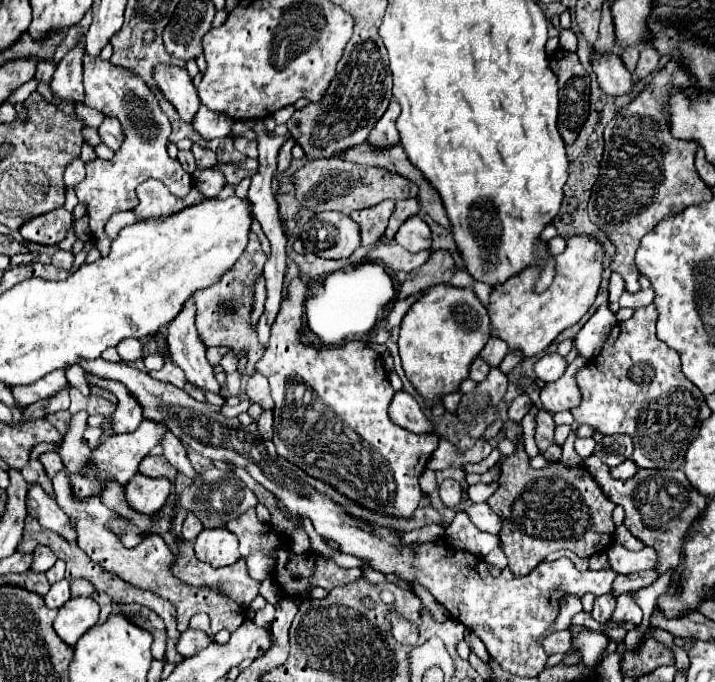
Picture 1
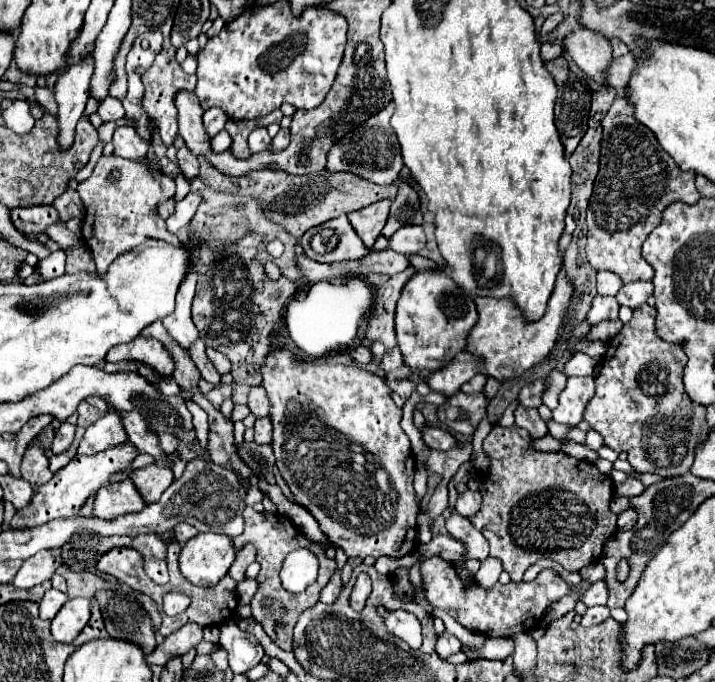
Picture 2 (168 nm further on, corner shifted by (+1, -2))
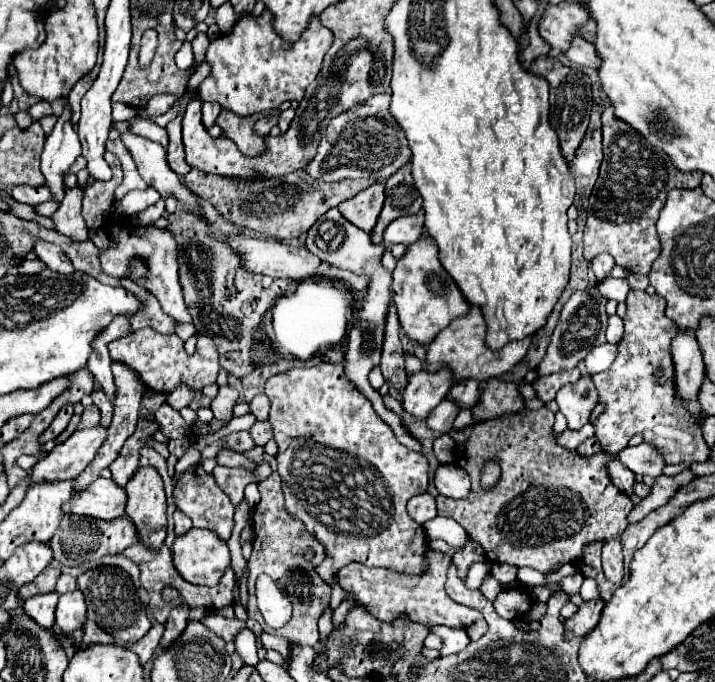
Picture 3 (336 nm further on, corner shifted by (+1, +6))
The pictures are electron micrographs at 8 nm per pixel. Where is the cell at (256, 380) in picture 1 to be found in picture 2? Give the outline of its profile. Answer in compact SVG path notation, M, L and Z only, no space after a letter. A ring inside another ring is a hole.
M252 386L248 392L248 408L256 418L264 418L268 416L268 398L262 386Z

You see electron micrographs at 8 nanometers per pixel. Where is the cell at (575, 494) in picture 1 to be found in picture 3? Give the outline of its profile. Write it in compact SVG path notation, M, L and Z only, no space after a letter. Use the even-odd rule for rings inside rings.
M542 406L538 410L526 408L516 414L502 414L492 420L476 422L462 430L452 428L450 436L456 442L456 464L466 470L472 480L472 488L470 494L460 500L436 496L438 514L454 518L466 530L470 540L478 542L484 548L484 554L492 564L504 562L516 568L528 566L542 574L546 574L554 564L576 560L582 552L582 546L596 540L606 542L602 546L602 568L610 582L620 584L624 578L624 562L618 536L628 526L628 512L634 508L634 502L624 492L620 492L608 476L608 464L612 460L618 460L618 456L610 452L592 454L588 458L578 456L576 450L566 450L554 440L552 424L554 414L546 406ZM490 458L500 460L502 478L490 492L484 492L480 488L480 472Z

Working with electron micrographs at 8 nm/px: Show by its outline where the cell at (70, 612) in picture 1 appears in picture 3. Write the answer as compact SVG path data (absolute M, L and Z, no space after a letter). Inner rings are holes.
M80 590L62 594L56 606L56 626L66 634L74 632L86 620L86 602Z

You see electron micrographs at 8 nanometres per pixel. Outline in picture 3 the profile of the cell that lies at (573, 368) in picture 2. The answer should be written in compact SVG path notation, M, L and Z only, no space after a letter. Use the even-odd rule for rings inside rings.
M602 344L602 346L596 346L588 356L586 356L586 368L590 374L598 374L598 372L604 372L610 368L610 364L614 362L616 358L616 346L614 344Z

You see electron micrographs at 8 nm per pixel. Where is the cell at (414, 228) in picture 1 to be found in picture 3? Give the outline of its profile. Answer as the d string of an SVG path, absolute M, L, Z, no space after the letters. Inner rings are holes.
M412 214L412 216L400 216L392 220L384 232L384 244L394 246L394 244L412 244L420 238L424 226L424 216L422 214Z

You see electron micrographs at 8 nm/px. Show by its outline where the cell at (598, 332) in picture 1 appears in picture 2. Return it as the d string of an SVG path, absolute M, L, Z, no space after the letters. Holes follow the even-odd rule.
M596 296L592 302L592 308L586 316L590 326L596 326L604 320L616 320L618 318L618 302L612 296Z

